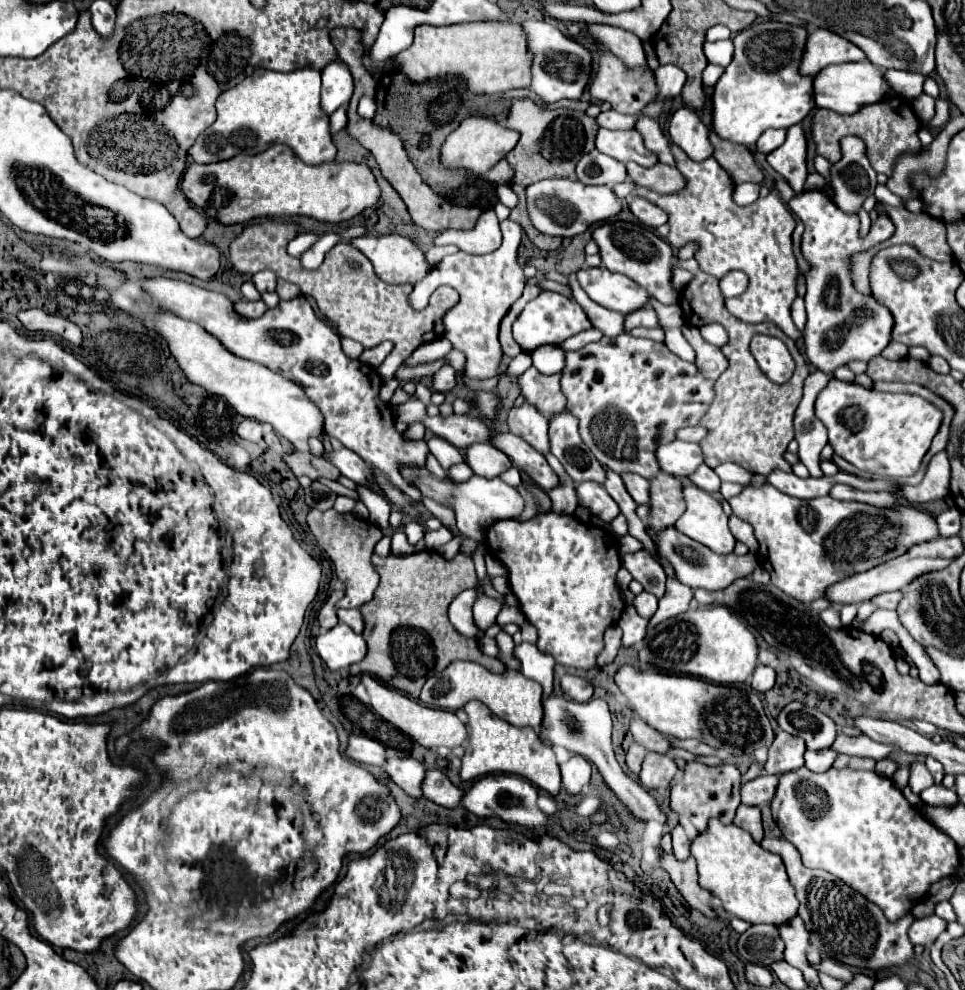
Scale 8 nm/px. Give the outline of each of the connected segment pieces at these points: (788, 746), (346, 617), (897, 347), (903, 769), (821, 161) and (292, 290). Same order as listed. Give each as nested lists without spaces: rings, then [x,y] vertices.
[[[779,731],[769,747],[769,759],[765,763],[765,771],[771,775],[783,775],[793,769],[803,767],[805,745],[801,737],[793,737],[785,731]]]
[[[337,609],[337,617],[341,623],[349,625],[357,635],[363,637],[364,621],[359,609]]]
[[[889,343],[889,345],[883,349],[881,355],[883,355],[885,359],[897,361],[897,359],[907,357],[907,353],[909,353],[909,347],[907,347],[907,345],[903,345],[903,343]]]
[[[901,765],[901,767],[897,767],[897,771],[893,773],[893,783],[899,787],[899,789],[903,789],[907,783],[909,783],[909,765]]]
[[[817,155],[815,157],[815,169],[817,169],[817,173],[821,173],[825,177],[825,187],[833,189],[833,185],[831,185],[831,163],[825,157]]]
[[[278,281],[276,292],[282,301],[287,301],[300,295],[299,286],[287,281]]]

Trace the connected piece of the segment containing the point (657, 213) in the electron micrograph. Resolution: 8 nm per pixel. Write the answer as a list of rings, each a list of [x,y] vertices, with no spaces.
[[[633,197],[629,201],[629,207],[633,215],[639,217],[649,227],[661,227],[663,223],[667,223],[667,211],[661,211],[657,205],[653,205],[651,201],[643,197]]]

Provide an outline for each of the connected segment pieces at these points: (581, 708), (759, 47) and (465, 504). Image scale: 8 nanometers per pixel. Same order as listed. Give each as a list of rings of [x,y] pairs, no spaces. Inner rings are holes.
[[[551,693],[543,701],[543,729],[539,733],[539,739],[549,745],[565,747],[577,755],[583,755],[587,761],[591,761],[601,771],[605,783],[617,793],[621,801],[627,803],[627,807],[635,813],[635,817],[645,819],[645,821],[655,819],[655,821],[665,823],[667,817],[659,809],[657,801],[643,789],[643,785],[639,785],[637,779],[631,779],[619,767],[613,747],[611,747],[611,731],[613,731],[613,721],[611,721],[611,713],[605,699],[591,699],[587,703],[579,703],[579,701],[571,701],[563,693]]]
[[[759,21],[737,33],[733,61],[713,91],[713,129],[719,137],[749,147],[765,129],[787,129],[815,109],[813,77],[799,73],[805,41],[805,27],[781,21]]]
[[[399,465],[399,471],[407,481],[411,481],[421,491],[423,497],[429,497],[441,505],[451,505],[451,509],[455,511],[457,529],[467,539],[477,539],[477,541],[485,539],[489,525],[493,525],[495,521],[513,519],[513,517],[521,515],[521,511],[523,511],[523,501],[521,501],[521,495],[517,493],[517,489],[503,483],[499,477],[485,479],[481,475],[473,475],[471,479],[467,479],[463,483],[455,483],[449,475],[443,477],[443,481],[439,481],[439,477],[431,477],[427,473],[427,469],[423,469],[423,465]]]

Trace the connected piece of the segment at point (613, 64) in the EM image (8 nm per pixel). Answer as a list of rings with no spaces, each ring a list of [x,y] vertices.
[[[601,55],[599,61],[599,71],[589,83],[589,91],[595,99],[607,101],[613,105],[615,111],[625,113],[625,115],[635,115],[639,113],[649,101],[655,99],[657,95],[657,85],[655,85],[655,75],[651,69],[629,69],[625,67],[615,55]]]

